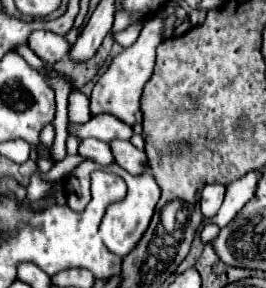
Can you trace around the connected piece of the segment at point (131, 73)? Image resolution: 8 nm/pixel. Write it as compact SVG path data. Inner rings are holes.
M154 17L152 21L148 21L142 27L142 33L140 33L138 41L134 45L126 47L120 55L116 55L112 59L110 67L106 69L106 73L98 79L98 83L92 89L92 95L90 95L90 113L92 115L110 113L110 115L118 117L120 121L124 121L126 125L142 123L144 113L140 109L140 97L142 97L142 89L144 89L146 81L150 79L152 69L154 69L156 47L162 41L162 25L164 25L164 19L160 19L160 17ZM112 109L122 109L122 111L112 111Z

